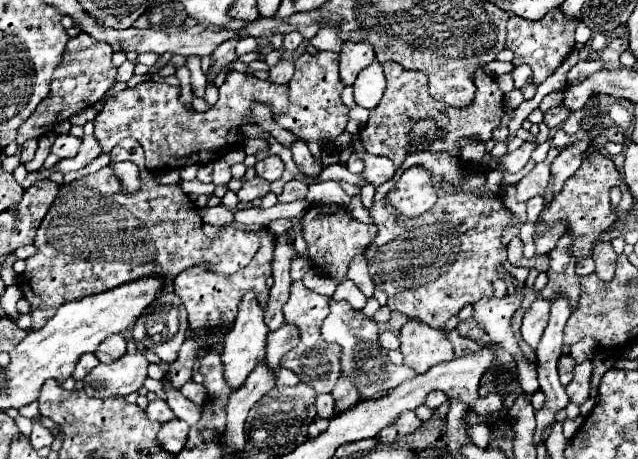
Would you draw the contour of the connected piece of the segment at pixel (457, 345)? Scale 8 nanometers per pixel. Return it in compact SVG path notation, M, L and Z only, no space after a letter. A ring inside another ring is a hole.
M456 328L450 330L450 332L446 332L446 338L452 342L452 346L454 346L454 354L456 354L456 356L464 356L466 352L476 352L476 350L480 348L480 344L478 344L476 340L472 340L472 338L464 338Z

